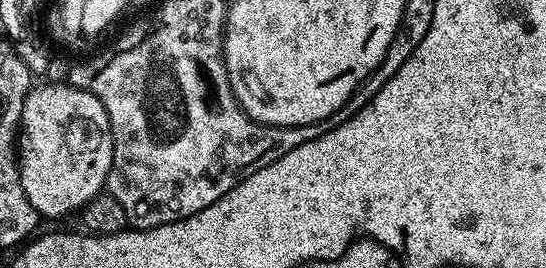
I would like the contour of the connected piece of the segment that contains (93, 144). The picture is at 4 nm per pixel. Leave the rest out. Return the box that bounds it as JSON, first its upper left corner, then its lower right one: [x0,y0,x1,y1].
[19,83,113,217]

